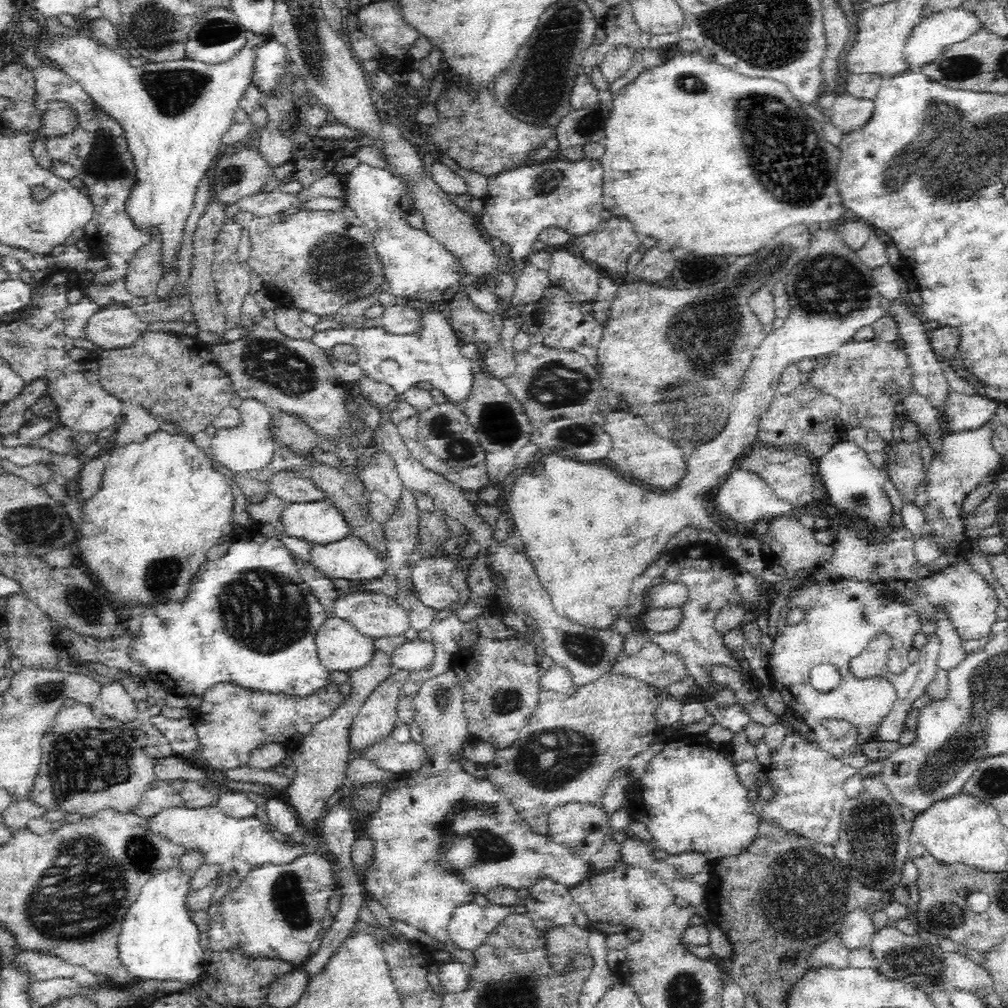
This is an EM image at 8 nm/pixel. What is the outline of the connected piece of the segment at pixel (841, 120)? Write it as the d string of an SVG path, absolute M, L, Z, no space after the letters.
M845 93L836 94L830 110L832 114L826 120L846 135L867 124L874 112L874 102L859 100Z

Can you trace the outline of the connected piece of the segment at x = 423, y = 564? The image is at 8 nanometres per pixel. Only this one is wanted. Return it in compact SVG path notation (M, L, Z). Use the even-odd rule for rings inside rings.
M460 554L447 558L433 558L417 562L413 579L422 605L431 611L438 611L459 605L459 596L450 585L450 574L459 562Z

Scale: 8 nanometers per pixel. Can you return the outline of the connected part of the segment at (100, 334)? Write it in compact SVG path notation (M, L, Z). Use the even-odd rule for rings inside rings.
M126 303L99 306L88 320L88 335L103 350L132 349L142 334L150 331L147 323Z

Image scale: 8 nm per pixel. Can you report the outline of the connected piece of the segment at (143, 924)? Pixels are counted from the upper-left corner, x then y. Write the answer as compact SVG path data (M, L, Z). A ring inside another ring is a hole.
M179 863L164 867L150 875L141 886L136 902L122 924L118 948L120 959L134 978L144 981L179 980L199 982L206 976L207 960L200 946L200 928L192 920L192 901L196 870L186 870Z

